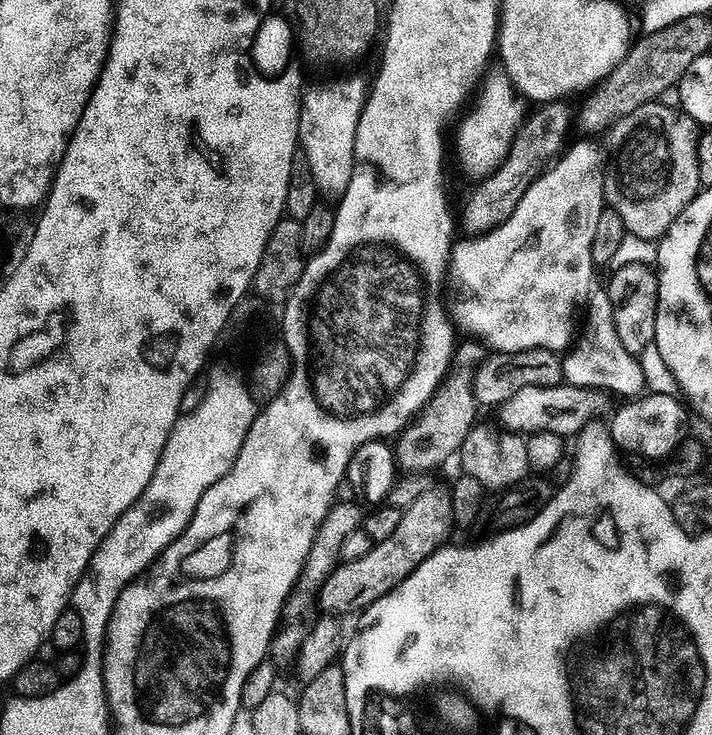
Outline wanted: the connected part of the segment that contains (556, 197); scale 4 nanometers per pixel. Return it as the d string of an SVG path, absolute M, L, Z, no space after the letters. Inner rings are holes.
M574 144L557 159L552 167L547 168L528 187L526 194L522 194L518 206L514 206L514 214L510 214L510 218L506 218L506 222L502 222L496 228L491 228L486 233L476 234L468 238L472 240L464 240L461 244L459 241L453 247L450 270L454 275L454 284L455 280L457 284L456 308L454 304L455 323L461 329L464 327L468 331L465 333L471 334L476 338L483 338L489 345L492 343L494 346L493 349L496 352L521 352L522 350L545 348L546 350L560 354L573 343L574 333L578 328L578 313L581 311L582 306L588 303L588 296L594 287L594 281L592 281L594 265L590 258L590 242L594 242L594 230L598 226L598 218L606 211L604 202L604 172L602 171L601 165L600 168L596 165L596 152L588 144Z

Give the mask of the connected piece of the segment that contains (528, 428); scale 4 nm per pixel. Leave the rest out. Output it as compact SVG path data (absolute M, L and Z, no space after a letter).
M565 382L555 384L550 388L523 388L518 395L513 396L507 403L499 405L500 412L499 423L505 429L521 434L531 434L534 432L549 432L558 434L565 438L575 437L582 429L593 422L601 419L600 415L608 408L609 397L603 391L596 388L579 388L576 385L570 385Z

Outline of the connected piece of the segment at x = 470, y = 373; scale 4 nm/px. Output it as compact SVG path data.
M464 339L456 345L450 369L451 375L445 379L440 391L436 393L432 403L423 413L422 419L415 426L409 427L395 441L395 459L401 469L408 472L431 473L432 468L446 463L451 456L453 459L459 453L466 434L470 434L472 425L477 423L478 405L472 383L476 378L476 369L486 359L486 351L484 352L485 345L479 339Z

